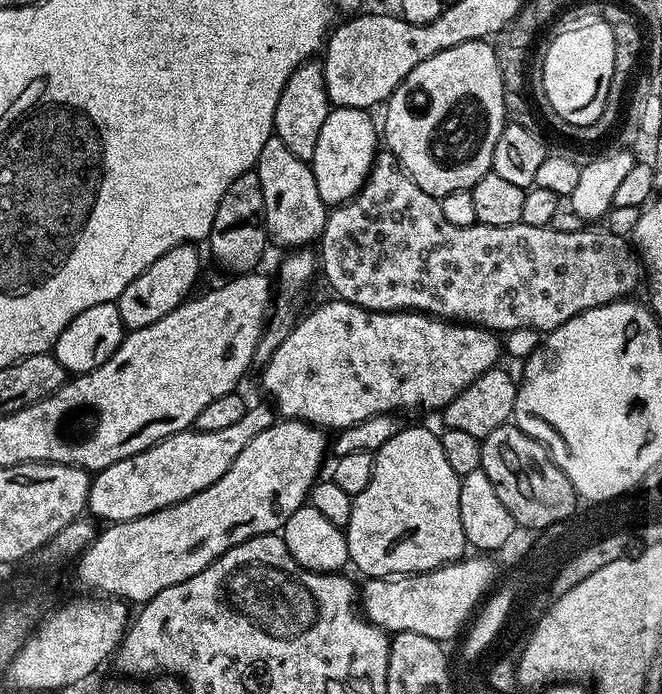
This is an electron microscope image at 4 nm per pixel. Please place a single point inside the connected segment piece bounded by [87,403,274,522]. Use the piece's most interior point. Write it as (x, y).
(176, 468)

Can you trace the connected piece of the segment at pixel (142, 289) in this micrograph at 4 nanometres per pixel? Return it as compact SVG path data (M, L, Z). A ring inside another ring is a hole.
M191 243L179 244L176 248L166 250L166 254L158 258L158 262L154 262L145 272L138 274L134 282L130 282L126 290L122 290L118 303L125 329L150 326L158 322L158 318L173 312L177 306L193 295L192 287L200 276L200 252L196 248L199 247Z

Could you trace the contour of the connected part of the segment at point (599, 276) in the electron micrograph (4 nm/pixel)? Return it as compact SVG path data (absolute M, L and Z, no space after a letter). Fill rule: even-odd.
M387 150L377 151L372 162L372 169L364 179L360 191L347 200L345 204L337 204L331 209L326 218L326 226L322 230L318 241L318 264L324 267L324 276L339 299L350 302L354 306L362 306L371 312L426 312L430 316L438 316L442 320L474 324L478 328L488 328L497 334L506 334L510 330L533 328L541 334L553 332L558 326L570 322L578 314L586 310L594 310L598 306L613 304L621 298L633 295L639 284L642 284L642 265L639 255L625 237L607 230L601 232L563 232L557 226L526 226L525 224L511 224L510 226L486 226L485 224L471 224L470 226L453 226L444 215L439 199L418 186L408 177L404 167L396 161L396 155Z

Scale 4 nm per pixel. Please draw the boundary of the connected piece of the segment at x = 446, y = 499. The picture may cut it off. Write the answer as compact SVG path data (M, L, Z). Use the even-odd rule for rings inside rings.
M401 427L400 432L394 434L390 442L386 442L386 446L374 453L370 483L352 501L350 522L346 529L351 567L365 572L363 575L368 578L388 578L393 574L429 572L461 559L468 544L458 506L461 479L446 463L442 442L435 431L432 433L428 428Z

